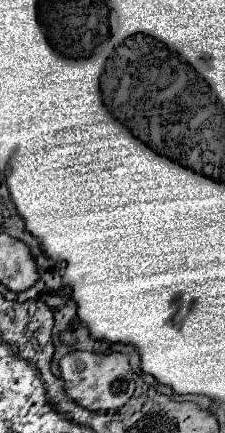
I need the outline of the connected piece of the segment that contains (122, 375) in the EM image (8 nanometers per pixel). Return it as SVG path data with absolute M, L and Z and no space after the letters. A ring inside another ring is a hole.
M72 351L60 359L60 375L66 383L66 395L88 411L118 411L134 393L134 373L124 353L88 353Z

